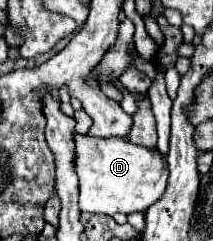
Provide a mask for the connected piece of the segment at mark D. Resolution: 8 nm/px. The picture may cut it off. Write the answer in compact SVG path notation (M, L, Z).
M75 135L75 173L79 177L79 209L81 213L101 213L101 215L115 215L115 213L135 213L145 211L163 195L167 187L167 161L159 157L159 151L151 151L147 147L133 145L123 139L99 139L91 135Z

